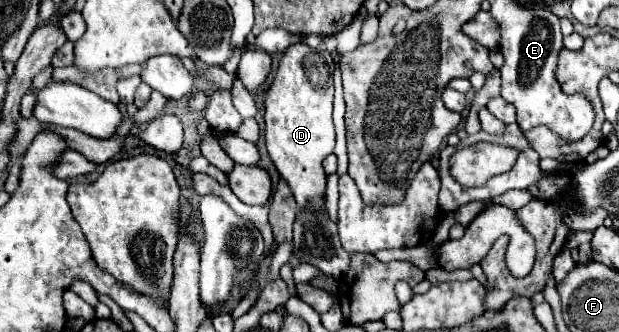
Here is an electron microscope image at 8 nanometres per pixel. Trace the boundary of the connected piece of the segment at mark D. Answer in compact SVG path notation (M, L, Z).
M304 43L290 45L280 59L276 77L266 91L266 149L278 173L292 189L298 209L324 211L326 205L326 171L322 161L334 149L332 125L332 85L334 85L334 57L328 51L314 51Z

